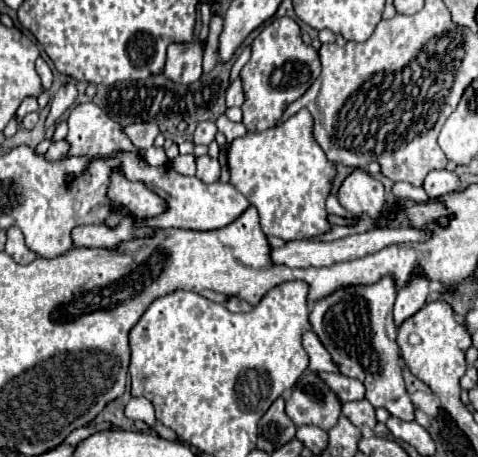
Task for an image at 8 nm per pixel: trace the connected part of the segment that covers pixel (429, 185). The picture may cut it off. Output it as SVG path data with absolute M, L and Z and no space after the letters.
M445 169L433 171L427 175L423 189L429 197L439 197L439 195L445 195L445 193L459 189L459 177L451 171L445 171Z

